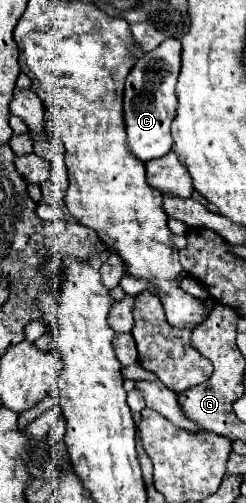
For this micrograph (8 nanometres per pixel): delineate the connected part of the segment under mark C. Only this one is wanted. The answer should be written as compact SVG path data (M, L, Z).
M168 38L156 50L146 52L142 58L136 60L134 68L126 78L124 88L124 122L126 122L126 138L130 152L142 160L154 160L172 150L172 134L170 124L176 118L176 80L180 72L180 42Z

